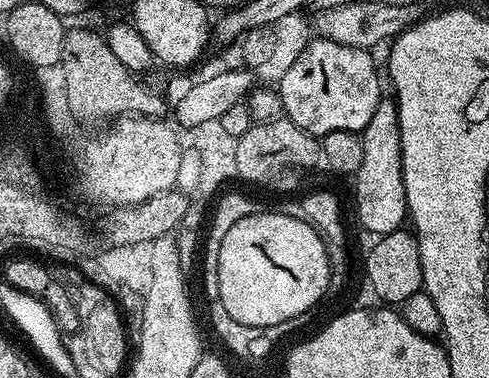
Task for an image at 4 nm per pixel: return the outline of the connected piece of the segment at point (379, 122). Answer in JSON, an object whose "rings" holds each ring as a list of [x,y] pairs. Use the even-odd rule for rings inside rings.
{"rings":[[[390,99],[382,100],[376,107],[376,115],[368,119],[368,127],[362,129],[360,136],[364,143],[364,163],[360,163],[360,171],[352,181],[358,221],[373,235],[391,233],[403,228],[408,217],[402,174],[402,147],[398,140],[397,104]]]}

